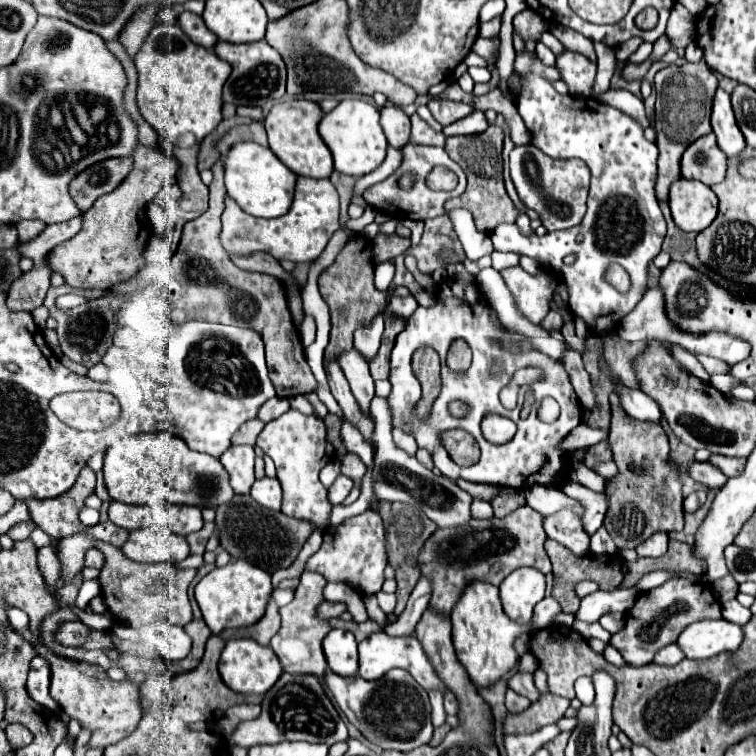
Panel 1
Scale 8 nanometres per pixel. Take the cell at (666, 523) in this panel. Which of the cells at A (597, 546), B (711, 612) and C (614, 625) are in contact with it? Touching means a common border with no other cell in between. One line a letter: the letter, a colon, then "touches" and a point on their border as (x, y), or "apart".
A: touches (610, 538)
B: apart
C: apart

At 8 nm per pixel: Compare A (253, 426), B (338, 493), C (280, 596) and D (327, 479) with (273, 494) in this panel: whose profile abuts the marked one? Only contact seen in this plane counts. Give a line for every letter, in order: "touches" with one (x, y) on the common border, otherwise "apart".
A: apart
B: apart
C: apart
D: apart

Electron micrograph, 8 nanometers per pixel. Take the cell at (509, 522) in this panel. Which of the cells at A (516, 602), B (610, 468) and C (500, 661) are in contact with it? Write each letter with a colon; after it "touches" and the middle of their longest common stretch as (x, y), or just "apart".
A: touches (519, 568)
B: apart
C: touches (467, 584)

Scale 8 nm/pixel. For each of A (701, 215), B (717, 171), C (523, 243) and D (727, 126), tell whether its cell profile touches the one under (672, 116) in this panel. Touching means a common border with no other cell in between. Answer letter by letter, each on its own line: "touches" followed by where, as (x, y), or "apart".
A: touches (670, 187)
B: touches (686, 149)
C: touches (657, 174)
D: touches (711, 109)

